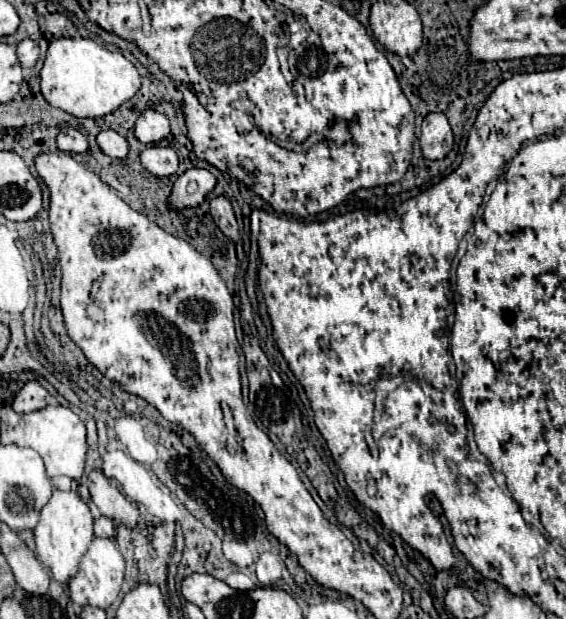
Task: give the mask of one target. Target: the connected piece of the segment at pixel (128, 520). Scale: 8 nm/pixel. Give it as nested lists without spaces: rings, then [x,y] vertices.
[[[92,471],[88,475],[88,489],[90,489],[92,503],[98,507],[98,511],[104,517],[112,519],[114,523],[122,523],[128,529],[136,527],[138,517],[140,517],[136,503],[128,501],[120,493],[116,483],[104,477],[102,471]]]

